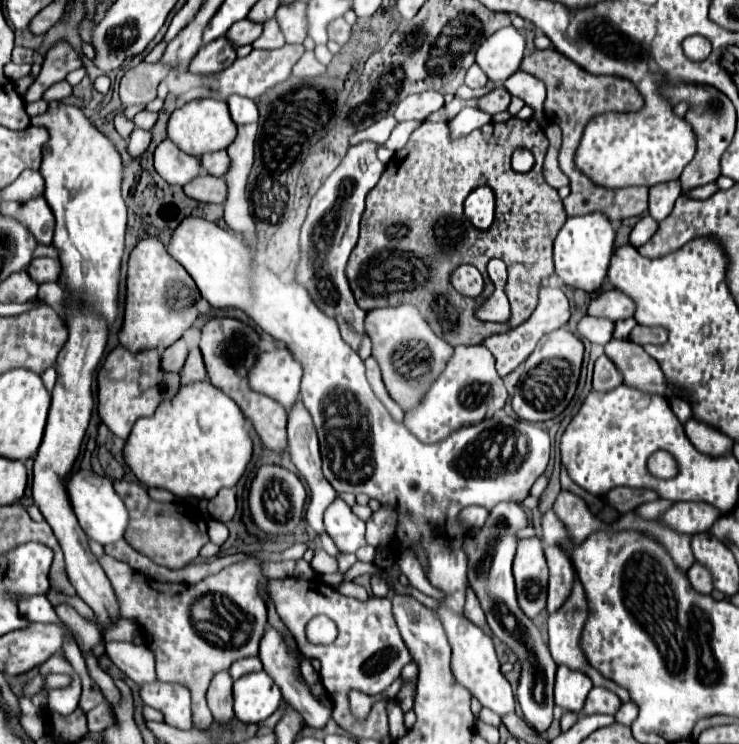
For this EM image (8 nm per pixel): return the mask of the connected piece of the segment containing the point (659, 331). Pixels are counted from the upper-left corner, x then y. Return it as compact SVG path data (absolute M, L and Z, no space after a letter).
M636 325L630 333L630 339L638 345L644 343L664 343L668 339L668 333L664 327L646 327L646 325Z

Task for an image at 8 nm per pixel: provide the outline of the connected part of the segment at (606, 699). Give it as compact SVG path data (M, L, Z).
M592 687L586 697L586 709L582 709L584 715L594 713L608 713L614 715L620 709L620 699L614 693L608 693L604 687Z

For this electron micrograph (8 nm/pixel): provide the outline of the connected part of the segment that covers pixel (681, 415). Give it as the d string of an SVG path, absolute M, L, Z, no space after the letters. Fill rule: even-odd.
M670 399L670 407L672 407L674 415L678 417L678 421L688 421L692 415L690 405L684 399Z

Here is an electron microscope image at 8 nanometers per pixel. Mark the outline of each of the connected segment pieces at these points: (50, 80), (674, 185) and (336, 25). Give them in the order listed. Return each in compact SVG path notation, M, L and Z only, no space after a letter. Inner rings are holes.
M68 41L64 43L56 43L44 57L44 67L42 67L42 93L66 79L66 75L74 69L80 67L80 53L76 49L72 49L72 45Z
M668 181L650 187L650 215L656 221L662 221L670 215L676 199L680 197L680 183L678 181Z
M340 17L340 19L334 19L330 25L328 25L328 37L340 45L344 45L348 39L350 39L350 25Z

